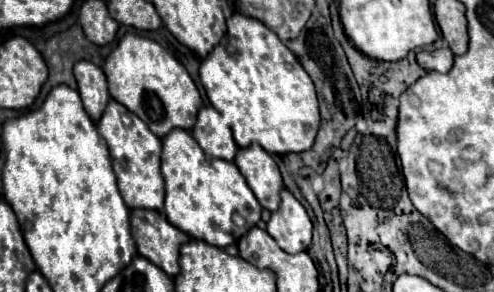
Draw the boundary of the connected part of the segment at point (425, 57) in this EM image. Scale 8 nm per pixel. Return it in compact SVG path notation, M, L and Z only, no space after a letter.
M439 48L433 52L423 50L417 54L417 62L425 70L437 70L437 72L449 72L453 66L453 58L455 58L455 54L449 48Z

